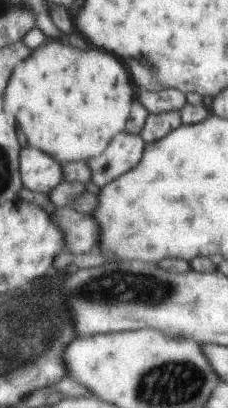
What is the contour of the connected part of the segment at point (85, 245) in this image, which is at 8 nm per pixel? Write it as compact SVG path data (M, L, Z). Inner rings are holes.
M70 206L56 207L51 214L51 220L63 222L58 226L67 230L67 250L73 254L91 252L99 246L99 226L89 214L79 214ZM79 246L79 252L77 252Z

